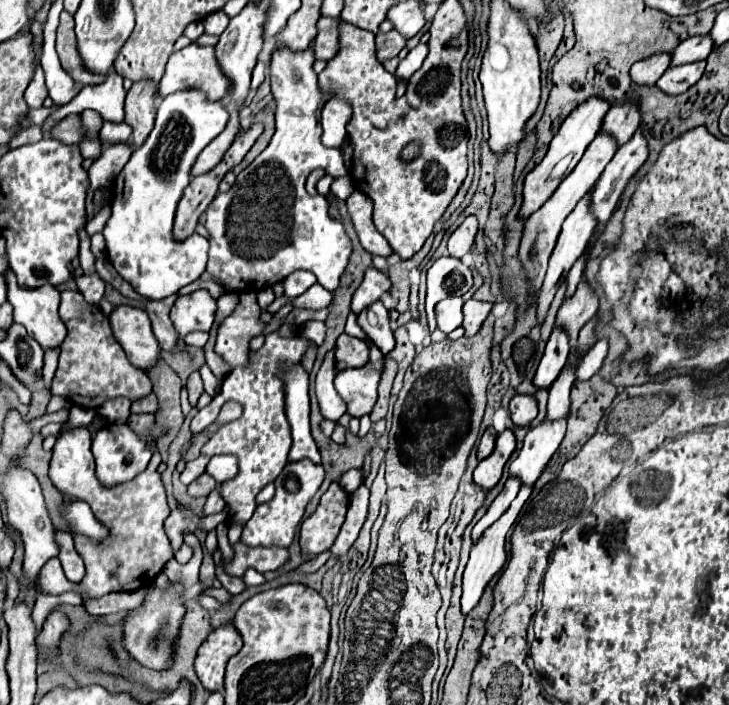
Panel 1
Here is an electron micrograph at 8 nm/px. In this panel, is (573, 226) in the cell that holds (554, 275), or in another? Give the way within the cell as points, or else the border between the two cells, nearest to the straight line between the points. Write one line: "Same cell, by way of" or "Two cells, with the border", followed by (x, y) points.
Same cell, by way of (565, 251)

